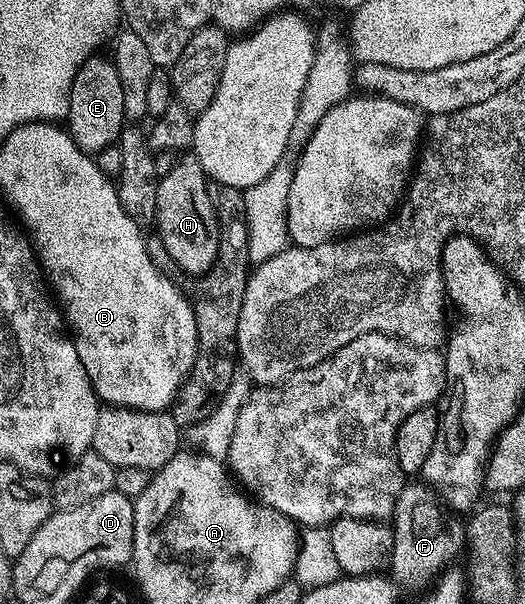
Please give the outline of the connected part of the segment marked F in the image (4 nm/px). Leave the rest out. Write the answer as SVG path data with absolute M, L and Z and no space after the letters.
M423 482L404 483L395 503L393 550L389 557L389 576L396 585L427 588L465 548L465 524L445 507L435 492Z

